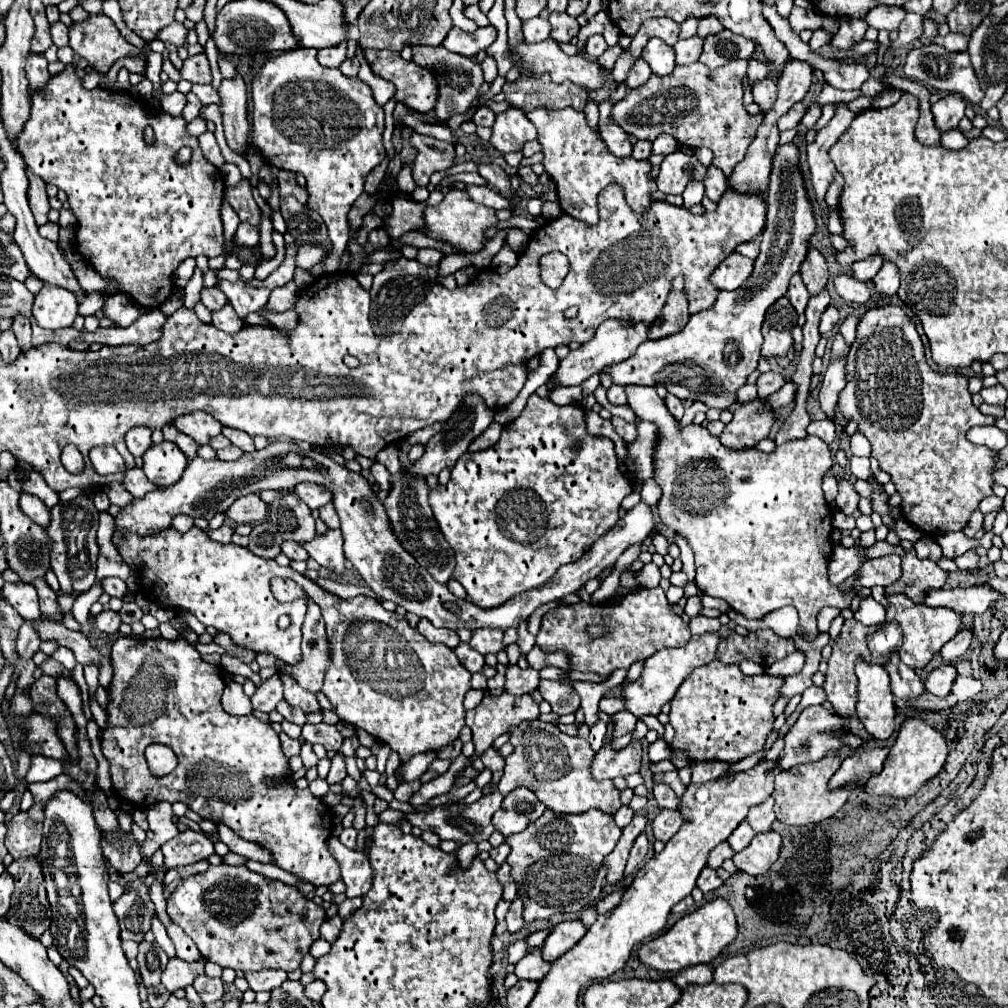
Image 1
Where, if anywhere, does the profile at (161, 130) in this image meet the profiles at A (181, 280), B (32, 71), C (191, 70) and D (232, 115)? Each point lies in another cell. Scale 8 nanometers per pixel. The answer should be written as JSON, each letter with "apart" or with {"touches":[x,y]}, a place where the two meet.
{"A":{"touches":[177,268]},"B":{"touches":[43,88]},"C":"apart","D":"apart"}

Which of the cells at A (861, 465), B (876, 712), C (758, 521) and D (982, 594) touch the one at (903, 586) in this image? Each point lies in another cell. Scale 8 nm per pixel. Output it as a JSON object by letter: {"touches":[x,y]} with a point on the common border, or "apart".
{"A":"apart","B":"apart","C":{"touches":[901,569]},"D":{"touches":[929,590]}}

